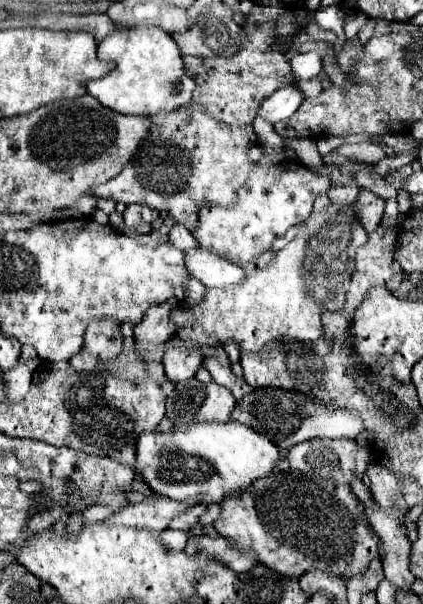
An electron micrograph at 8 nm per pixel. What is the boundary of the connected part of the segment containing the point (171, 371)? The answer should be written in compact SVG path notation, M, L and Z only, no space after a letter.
M175 342L175 346L169 346L163 356L165 374L171 382L185 382L195 376L197 368L203 362L203 354L195 346L187 346L181 342Z

